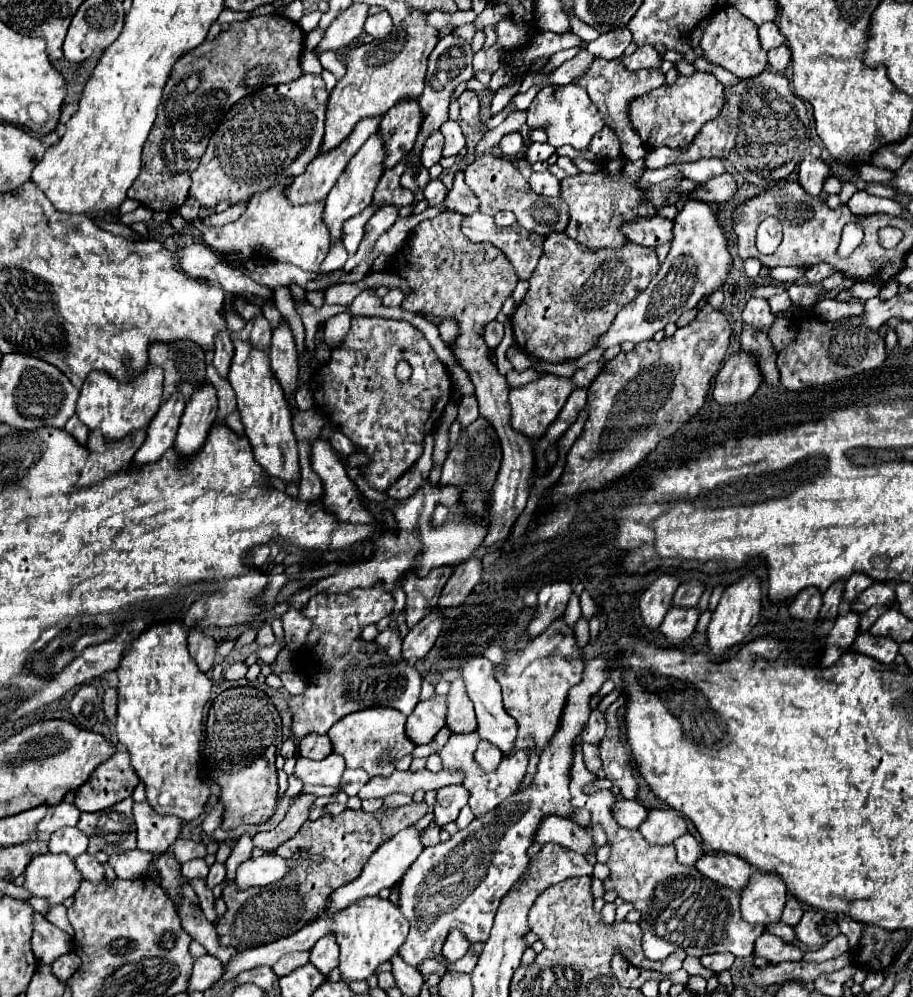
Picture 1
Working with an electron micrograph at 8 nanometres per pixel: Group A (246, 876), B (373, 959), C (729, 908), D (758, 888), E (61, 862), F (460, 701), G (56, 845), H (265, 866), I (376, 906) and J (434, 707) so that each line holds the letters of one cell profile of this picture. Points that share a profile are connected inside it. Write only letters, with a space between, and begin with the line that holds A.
A H
B I
C
D
E
F
G
J

